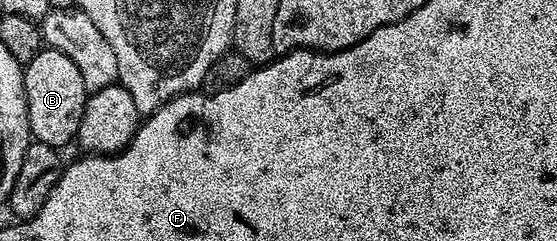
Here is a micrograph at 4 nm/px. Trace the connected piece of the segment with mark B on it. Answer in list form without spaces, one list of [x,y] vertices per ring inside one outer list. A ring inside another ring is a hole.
[[[42,49],[34,61],[23,64],[24,96],[28,106],[28,130],[31,138],[57,149],[64,149],[68,142],[80,134],[80,122],[89,91],[82,85],[78,65],[66,53]]]

